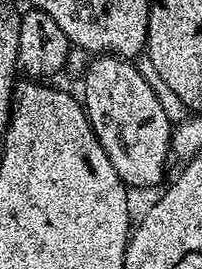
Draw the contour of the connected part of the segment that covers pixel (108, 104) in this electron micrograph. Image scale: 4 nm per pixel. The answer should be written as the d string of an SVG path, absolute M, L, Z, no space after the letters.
M99 54L90 63L90 72L86 75L86 99L84 106L90 118L92 129L104 145L116 173L122 178L127 188L154 187L166 175L166 155L171 154L170 136L172 124L164 113L160 101L156 101L156 93L152 93L152 85L140 77L137 66L129 59L120 59L117 55Z

